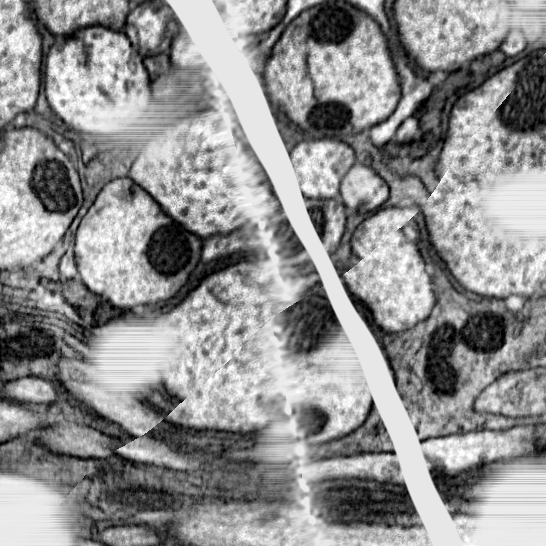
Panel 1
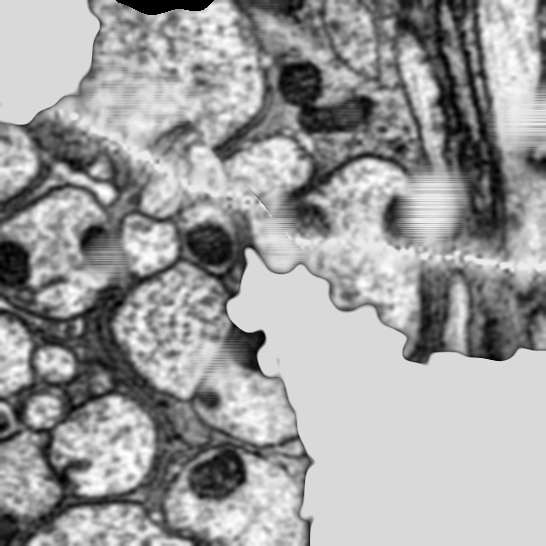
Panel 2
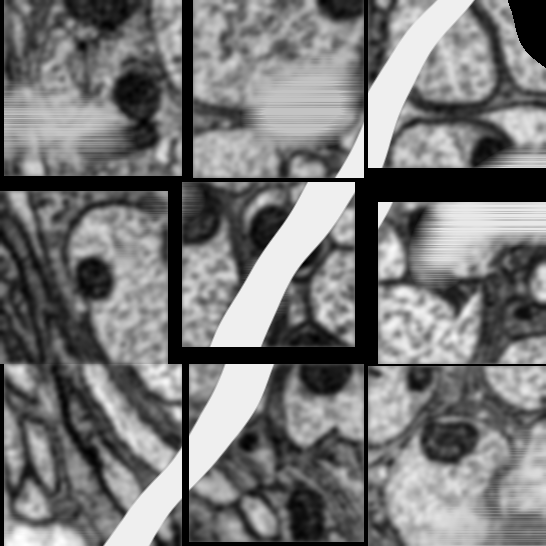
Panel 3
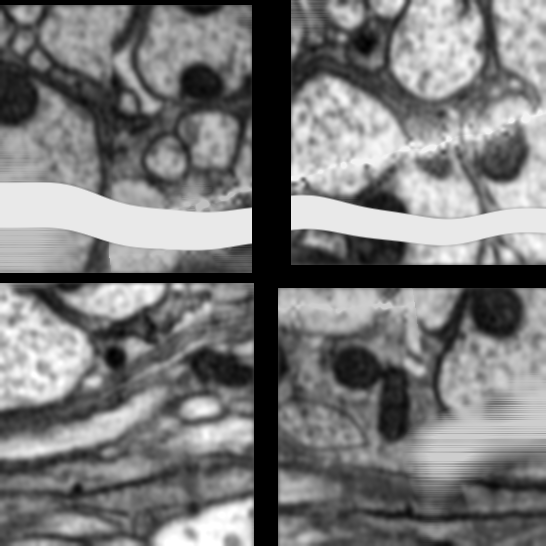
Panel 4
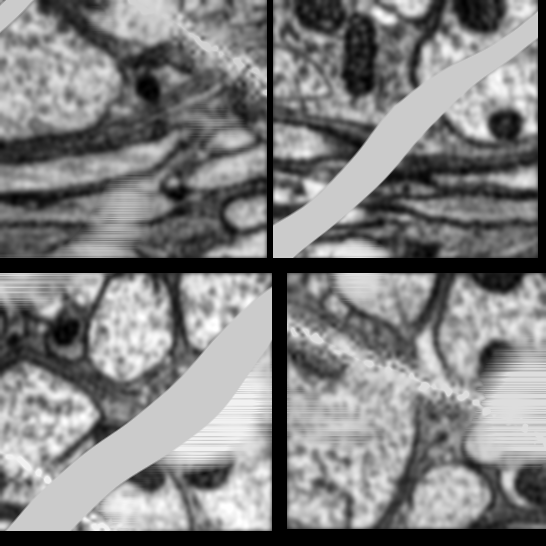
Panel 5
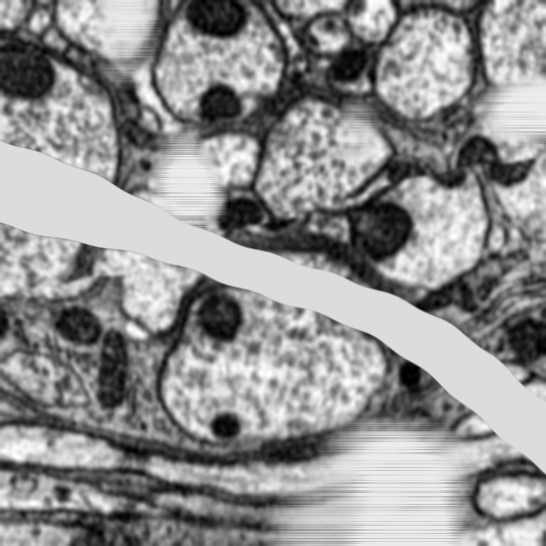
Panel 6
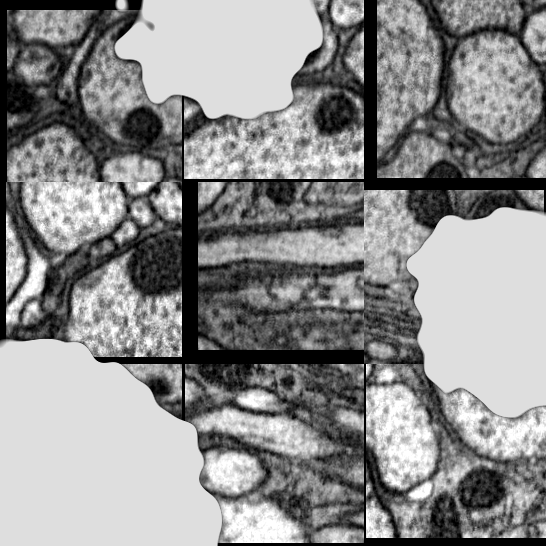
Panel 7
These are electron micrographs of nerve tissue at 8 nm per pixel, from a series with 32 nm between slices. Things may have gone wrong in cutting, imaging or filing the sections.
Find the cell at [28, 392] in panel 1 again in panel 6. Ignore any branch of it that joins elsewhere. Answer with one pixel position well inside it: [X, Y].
[478, 424]

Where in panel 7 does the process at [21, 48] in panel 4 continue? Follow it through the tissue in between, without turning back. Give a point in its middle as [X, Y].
[139, 211]

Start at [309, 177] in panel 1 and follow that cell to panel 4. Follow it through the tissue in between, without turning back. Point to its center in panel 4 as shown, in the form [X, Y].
[211, 138]

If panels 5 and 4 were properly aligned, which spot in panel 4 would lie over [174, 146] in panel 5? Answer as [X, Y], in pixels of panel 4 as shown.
[138, 413]

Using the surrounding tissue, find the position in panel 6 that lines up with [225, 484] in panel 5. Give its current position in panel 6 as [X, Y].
[527, 181]

